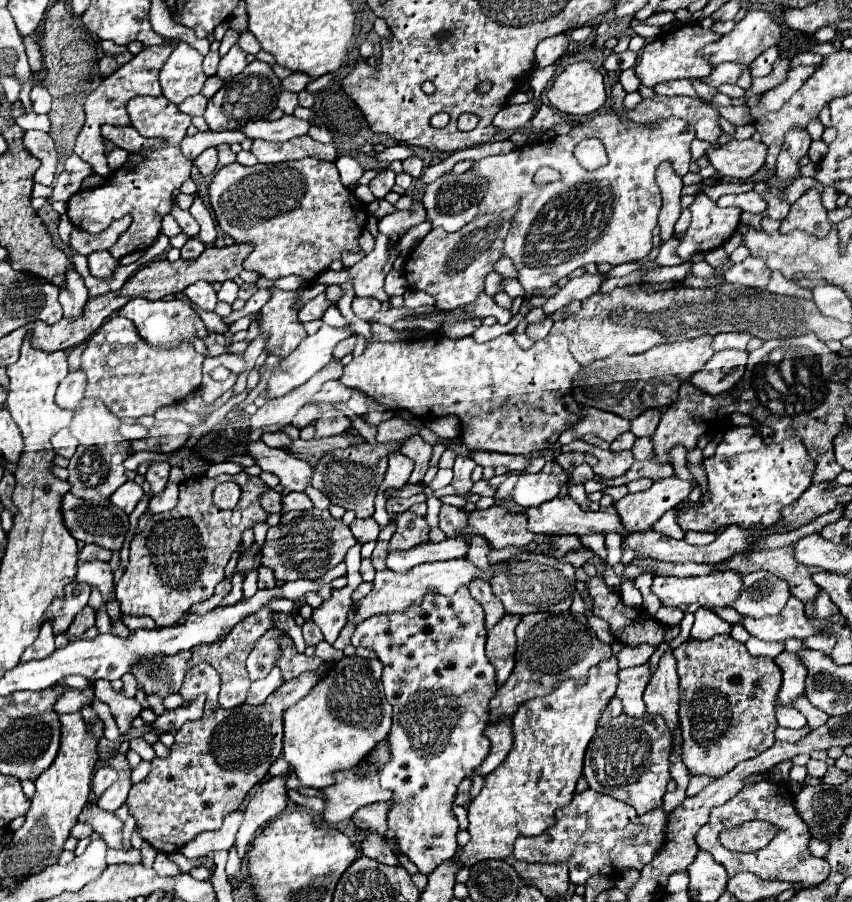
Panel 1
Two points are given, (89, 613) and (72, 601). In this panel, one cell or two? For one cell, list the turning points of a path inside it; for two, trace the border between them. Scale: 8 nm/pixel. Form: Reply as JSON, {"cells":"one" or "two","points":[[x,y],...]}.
{"cells":"two","points":[[66,635],[67,630],[71,627],[72,621],[75,619],[75,616],[85,606],[88,605]]}

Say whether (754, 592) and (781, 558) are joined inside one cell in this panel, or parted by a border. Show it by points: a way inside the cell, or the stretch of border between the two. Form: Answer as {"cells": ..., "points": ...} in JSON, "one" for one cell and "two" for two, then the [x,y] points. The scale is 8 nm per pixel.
{"cells":"two","points":[[742,577],[759,570],[770,572],[789,585],[792,595]]}

